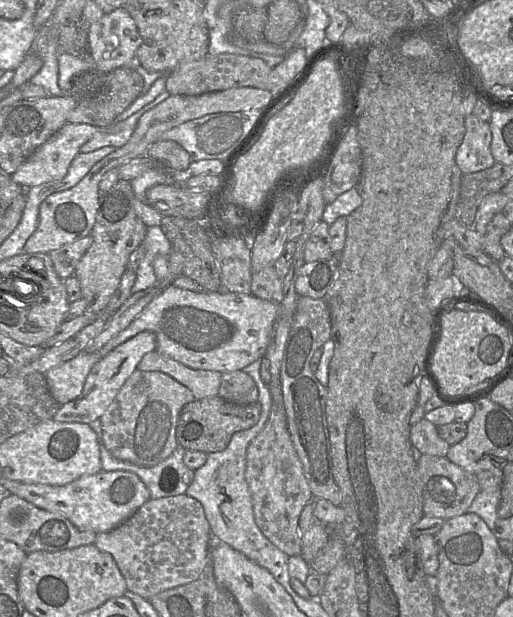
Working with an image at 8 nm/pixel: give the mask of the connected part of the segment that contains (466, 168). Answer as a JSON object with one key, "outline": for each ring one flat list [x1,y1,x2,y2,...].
{"outline":[[474,114,466,116,464,123,465,135,455,156,460,171,462,174,470,174,492,167,495,160,491,153,490,124]]}

